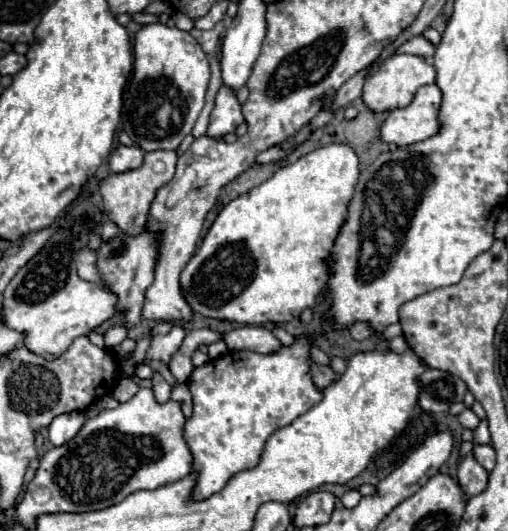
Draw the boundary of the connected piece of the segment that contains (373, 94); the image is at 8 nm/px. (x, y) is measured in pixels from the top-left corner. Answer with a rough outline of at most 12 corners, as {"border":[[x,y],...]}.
{"border":[[418,55],[386,59],[366,79],[372,111],[410,105],[436,69]]}

